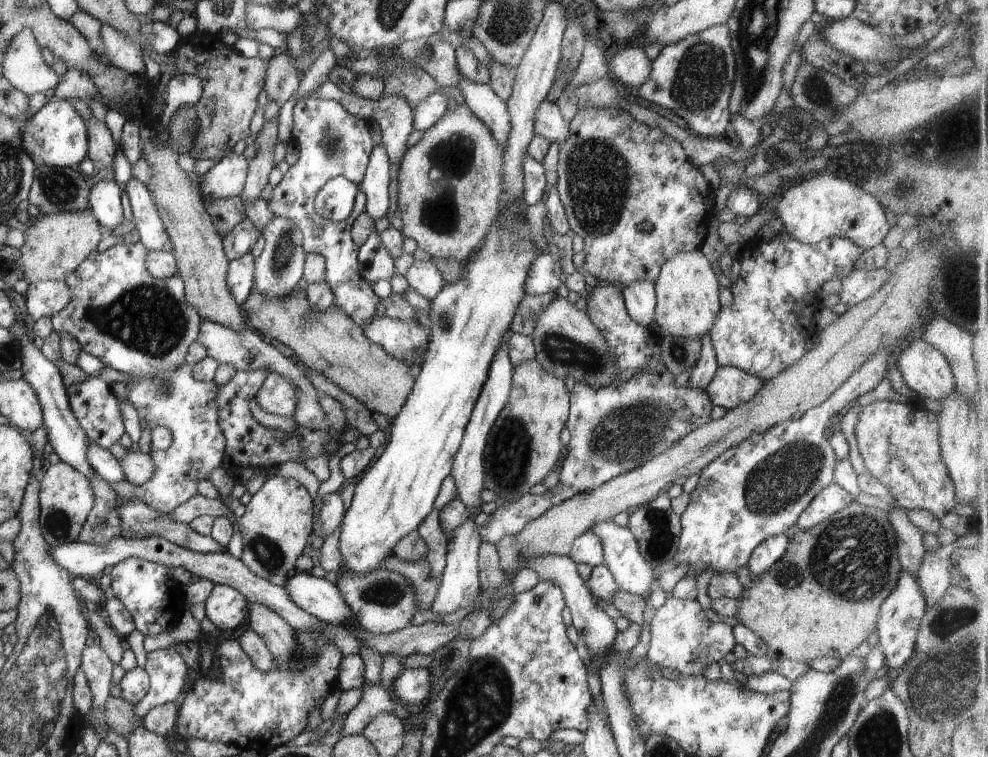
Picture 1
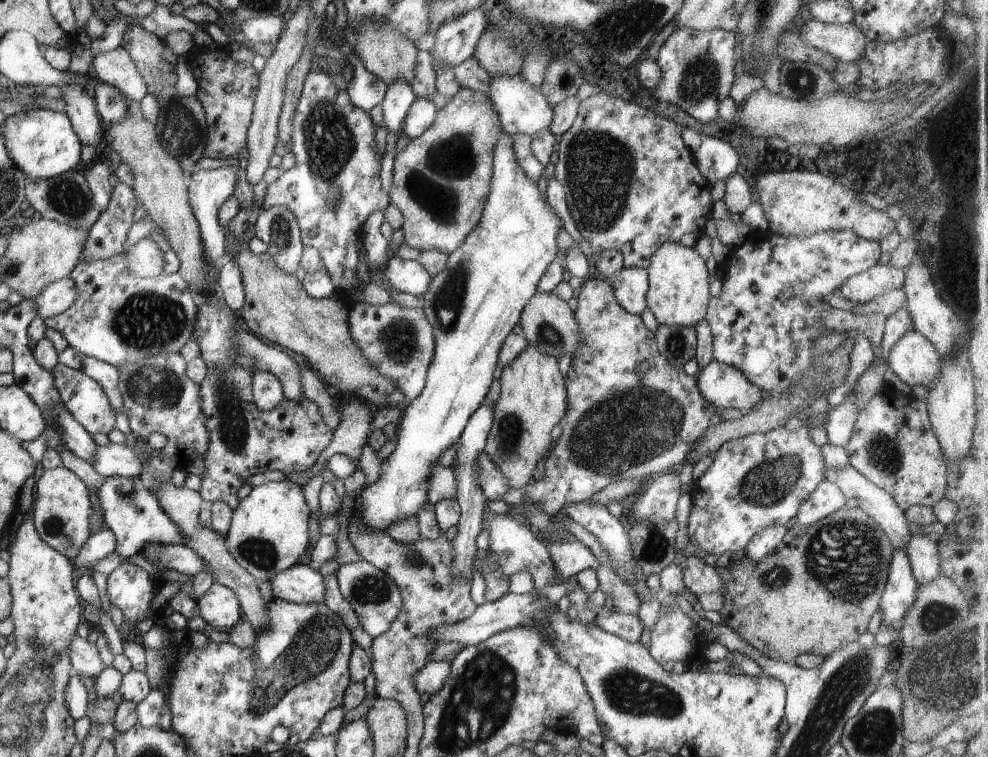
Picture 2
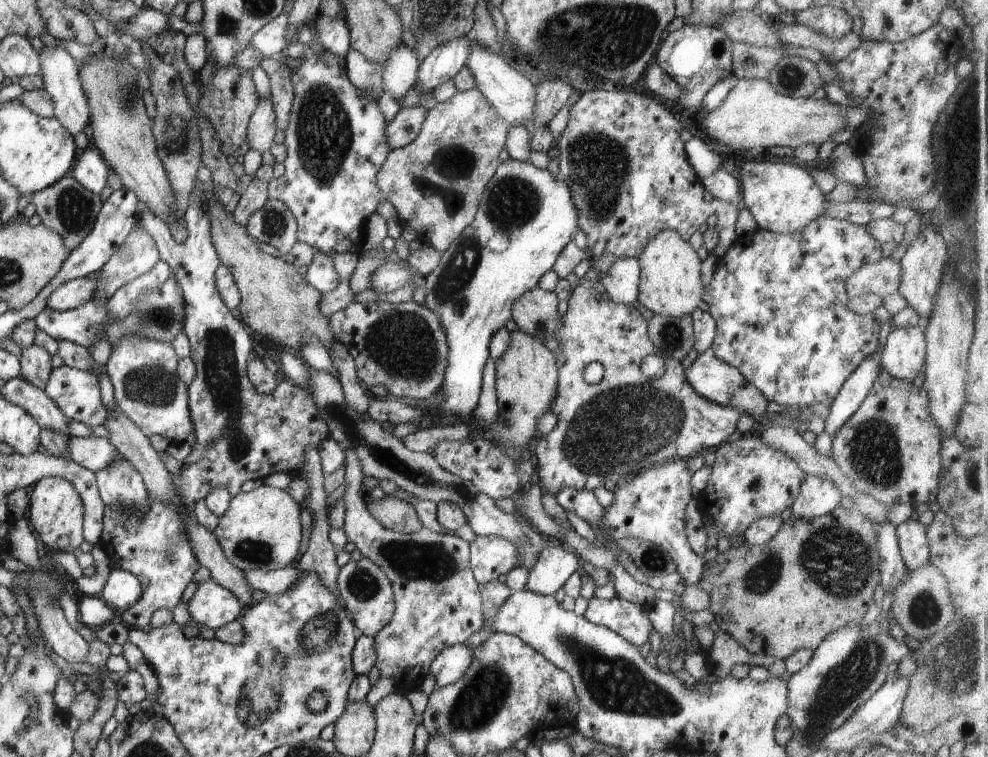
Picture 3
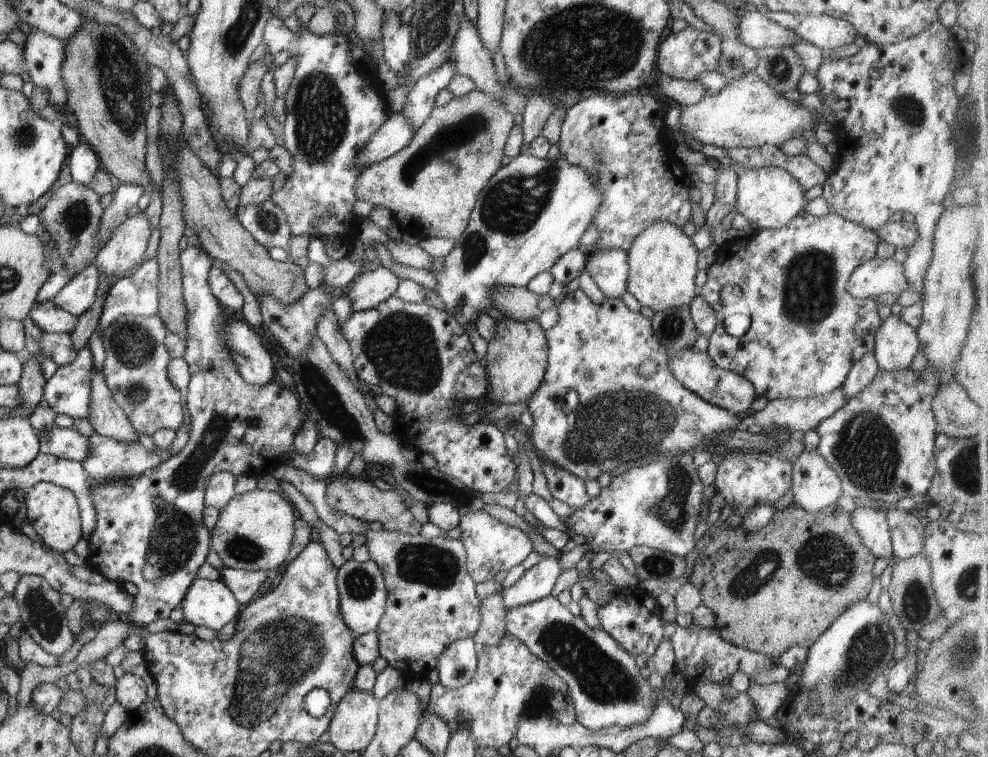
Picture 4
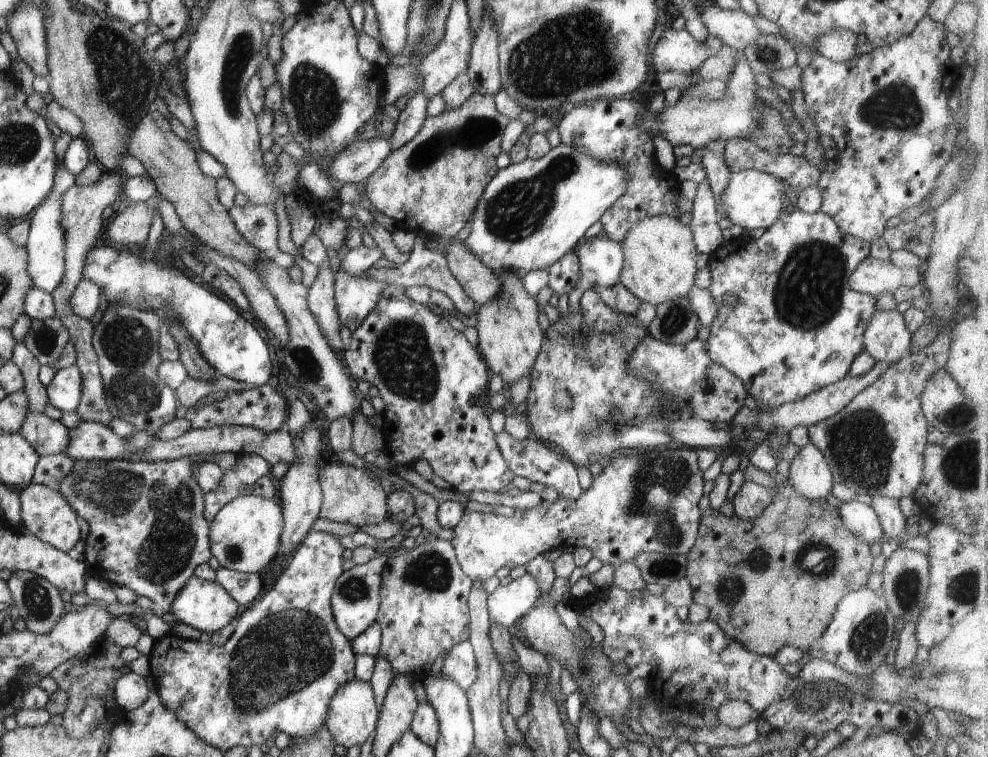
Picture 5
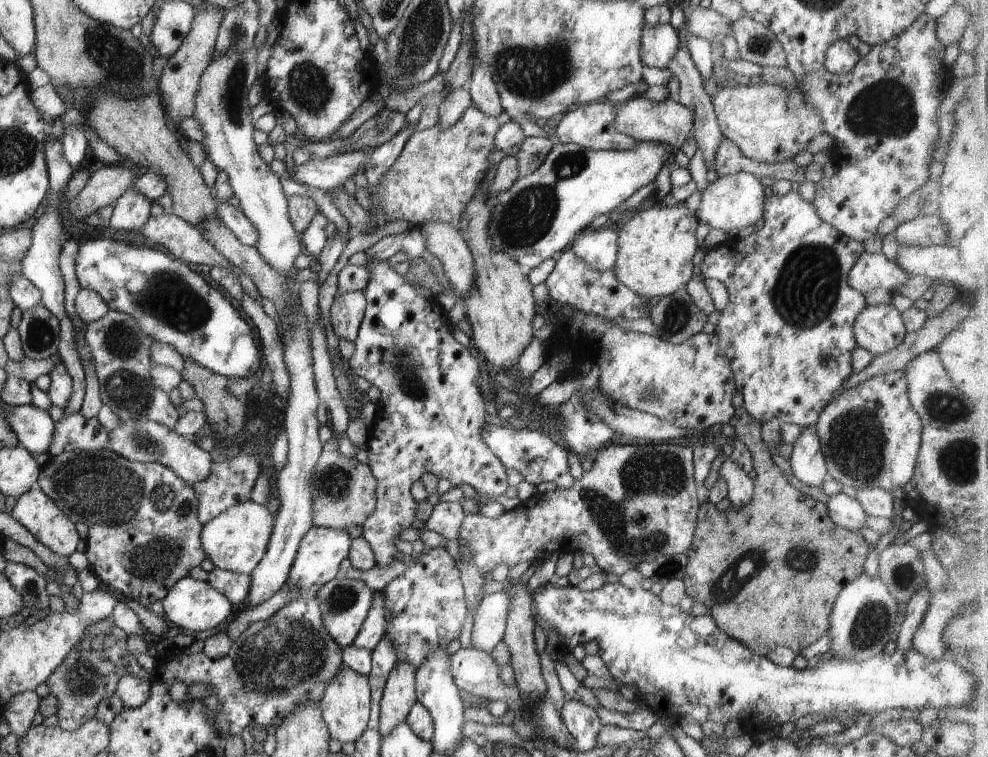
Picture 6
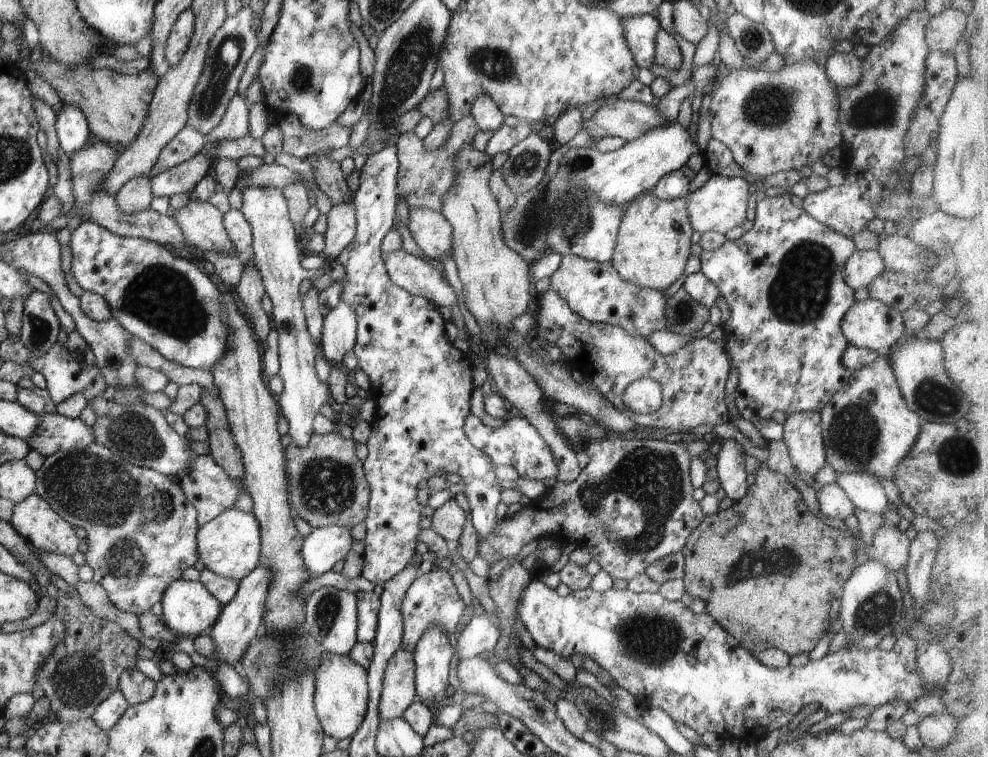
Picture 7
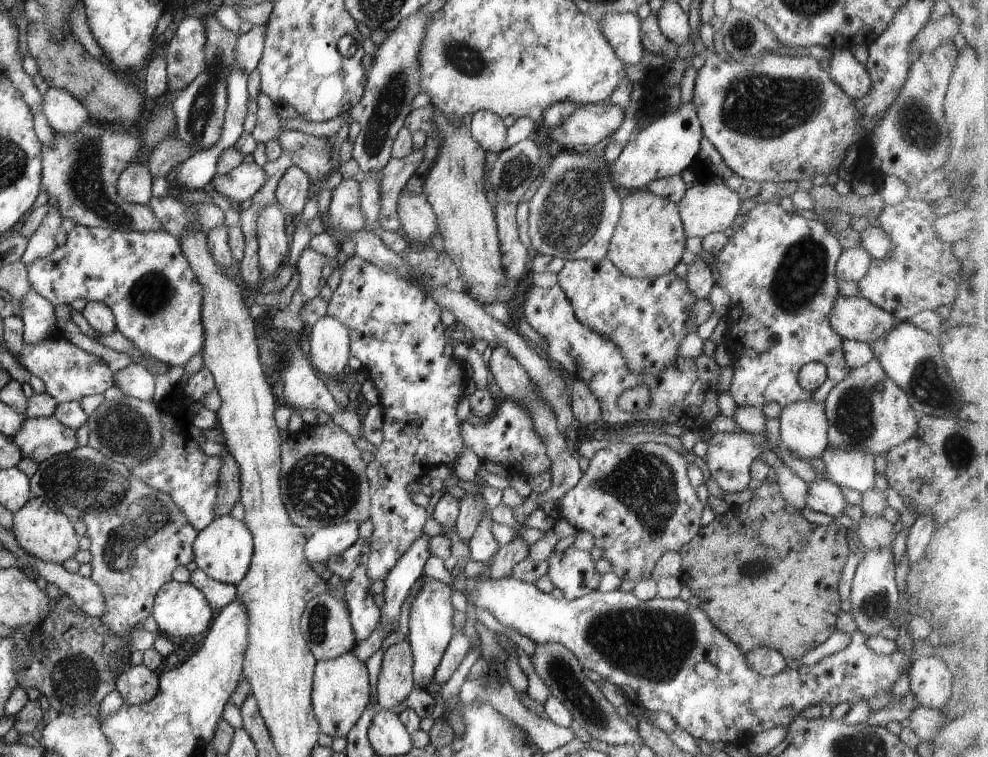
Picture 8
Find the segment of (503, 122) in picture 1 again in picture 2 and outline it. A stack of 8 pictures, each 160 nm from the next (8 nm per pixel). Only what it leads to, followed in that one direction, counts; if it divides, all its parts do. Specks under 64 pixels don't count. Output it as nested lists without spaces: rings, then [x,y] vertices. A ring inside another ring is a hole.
[[[500,128],[500,136],[498,136],[498,142],[496,142],[496,147],[493,155],[493,176],[490,184],[490,194],[488,194],[488,200],[486,200],[486,208],[482,212],[482,218],[480,223],[466,236],[466,240],[458,246],[458,249],[452,254],[448,255],[448,264],[446,268],[442,270],[439,274],[432,277],[432,284],[428,288],[428,292],[424,294],[424,314],[428,318],[429,324],[432,326],[434,334],[434,356],[432,356],[432,362],[426,370],[426,385],[422,392],[410,400],[402,409],[403,416],[400,418],[400,423],[397,424],[397,431],[395,432],[394,441],[396,443],[396,448],[393,453],[381,464],[381,476],[378,482],[372,485],[366,485],[363,488],[364,492],[360,494],[360,500],[362,500],[362,505],[360,509],[356,511],[356,517],[361,518],[361,523],[368,527],[369,529],[374,529],[375,531],[386,531],[390,525],[393,525],[397,520],[408,518],[419,511],[419,508],[427,502],[427,494],[429,487],[429,480],[431,479],[431,470],[435,469],[436,465],[440,465],[438,459],[440,455],[452,444],[458,443],[458,440],[466,428],[466,424],[470,419],[470,416],[480,406],[485,402],[486,396],[490,390],[490,386],[494,379],[494,374],[498,367],[498,356],[502,348],[504,340],[513,332],[513,329],[519,325],[520,316],[522,310],[526,307],[526,304],[532,299],[532,296],[536,294],[538,282],[542,279],[542,276],[546,274],[548,266],[557,260],[558,248],[557,248],[557,238],[560,228],[562,228],[562,222],[558,218],[558,214],[554,211],[554,208],[548,204],[544,192],[538,188],[537,182],[528,178],[524,174],[524,170],[520,168],[518,162],[514,155],[514,150],[512,149],[513,136],[506,134],[502,128]]]

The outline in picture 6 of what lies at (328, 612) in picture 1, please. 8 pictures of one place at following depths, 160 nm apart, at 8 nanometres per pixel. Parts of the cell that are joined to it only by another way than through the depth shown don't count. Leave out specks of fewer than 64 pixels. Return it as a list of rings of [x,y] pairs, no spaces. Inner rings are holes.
[[[215,568],[208,573],[207,580],[235,606],[244,604],[250,588],[251,578],[248,574],[225,571]]]

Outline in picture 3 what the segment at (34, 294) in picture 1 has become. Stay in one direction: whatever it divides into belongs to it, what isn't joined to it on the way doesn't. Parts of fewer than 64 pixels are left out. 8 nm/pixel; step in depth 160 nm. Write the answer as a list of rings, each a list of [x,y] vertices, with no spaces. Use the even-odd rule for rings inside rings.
[[[90,275],[69,280],[52,292],[48,297],[47,306],[57,311],[77,309],[93,298],[96,288],[98,284]]]

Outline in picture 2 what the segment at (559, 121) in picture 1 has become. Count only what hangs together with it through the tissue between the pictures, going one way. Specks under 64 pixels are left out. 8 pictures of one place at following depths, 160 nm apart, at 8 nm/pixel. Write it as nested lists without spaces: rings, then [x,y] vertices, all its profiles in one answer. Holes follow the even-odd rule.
[[[520,73],[516,76],[491,78],[490,88],[488,88],[486,94],[496,114],[498,114],[501,128],[510,136],[519,133],[532,136],[538,132],[548,130],[550,124],[552,124],[554,110],[550,102],[540,93],[539,88],[532,86],[528,80],[524,80]]]

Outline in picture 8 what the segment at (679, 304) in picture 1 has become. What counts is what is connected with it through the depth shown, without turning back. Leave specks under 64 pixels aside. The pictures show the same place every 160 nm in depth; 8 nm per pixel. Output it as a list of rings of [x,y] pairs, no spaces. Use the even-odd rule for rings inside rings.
[[[648,189],[623,193],[619,221],[609,242],[606,259],[627,277],[655,279],[672,272],[685,250],[685,235],[678,205]]]

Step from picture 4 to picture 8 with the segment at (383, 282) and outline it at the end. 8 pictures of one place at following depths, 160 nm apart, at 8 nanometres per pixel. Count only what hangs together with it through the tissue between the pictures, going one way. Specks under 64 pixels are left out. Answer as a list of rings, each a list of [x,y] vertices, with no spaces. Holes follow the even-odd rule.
[[[332,316],[320,317],[310,332],[309,359],[320,376],[340,376],[350,360],[348,327]]]

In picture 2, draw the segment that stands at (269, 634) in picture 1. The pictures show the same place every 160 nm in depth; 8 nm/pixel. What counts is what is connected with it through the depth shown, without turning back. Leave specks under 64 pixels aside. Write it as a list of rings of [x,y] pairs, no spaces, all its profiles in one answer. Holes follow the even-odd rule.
[[[171,478],[164,479],[163,483],[160,483],[153,492],[164,508],[164,512],[179,527],[180,534],[184,538],[183,545],[202,557],[216,583],[228,587],[236,593],[244,618],[255,628],[256,632],[268,626],[267,606],[260,595],[259,582],[247,570],[244,570],[230,554],[225,545],[224,535],[216,532],[211,526],[205,527],[199,523],[199,512],[205,507],[200,493],[185,486],[176,486]]]

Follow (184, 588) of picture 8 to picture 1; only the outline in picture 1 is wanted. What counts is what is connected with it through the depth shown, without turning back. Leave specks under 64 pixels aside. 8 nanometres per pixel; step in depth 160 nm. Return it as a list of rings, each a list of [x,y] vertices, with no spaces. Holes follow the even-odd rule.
[[[215,585],[204,606],[210,622],[224,632],[242,624],[249,613],[249,602],[245,595],[226,585]]]

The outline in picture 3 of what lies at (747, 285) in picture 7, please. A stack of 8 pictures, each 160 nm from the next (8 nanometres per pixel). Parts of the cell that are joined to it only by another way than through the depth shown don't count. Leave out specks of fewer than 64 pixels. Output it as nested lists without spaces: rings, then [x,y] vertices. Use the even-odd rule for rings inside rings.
[[[825,215],[812,220],[806,228],[792,233],[774,233],[757,229],[753,233],[738,235],[728,251],[718,258],[712,280],[708,286],[705,286],[702,295],[703,307],[714,317],[717,324],[717,333],[711,346],[712,352],[716,355],[716,358],[736,367],[748,382],[751,382],[755,388],[758,388],[766,396],[766,400],[769,402],[796,408],[816,406],[816,404],[830,408],[836,394],[838,394],[848,376],[858,368],[866,356],[877,353],[881,330],[881,326],[874,318],[873,313],[860,316],[860,314],[856,315],[856,312],[848,310],[849,296],[845,290],[846,280],[856,270],[860,270],[862,266],[878,262],[882,258],[881,244],[871,236],[866,226],[847,222],[846,220],[837,220]]]

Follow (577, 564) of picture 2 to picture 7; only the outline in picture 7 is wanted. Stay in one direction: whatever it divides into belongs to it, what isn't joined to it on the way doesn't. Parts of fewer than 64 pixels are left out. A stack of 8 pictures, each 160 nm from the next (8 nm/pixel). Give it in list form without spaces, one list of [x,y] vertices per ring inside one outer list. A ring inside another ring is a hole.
[[[495,614],[472,617],[469,624],[457,635],[455,652],[459,660],[478,657],[484,652],[494,651],[499,641],[501,629],[494,623]],[[492,617],[492,620],[490,620]],[[493,621],[493,622],[492,622]]]

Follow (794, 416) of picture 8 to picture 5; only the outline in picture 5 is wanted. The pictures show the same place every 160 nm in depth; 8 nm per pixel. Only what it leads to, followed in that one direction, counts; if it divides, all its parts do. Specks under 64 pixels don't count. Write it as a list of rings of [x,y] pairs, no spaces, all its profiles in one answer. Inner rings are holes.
[[[806,443],[796,456],[790,461],[790,475],[786,480],[795,488],[795,491],[808,500],[827,500],[828,494],[832,494],[832,483],[834,482],[833,474],[828,468],[824,454],[819,448],[812,443]]]

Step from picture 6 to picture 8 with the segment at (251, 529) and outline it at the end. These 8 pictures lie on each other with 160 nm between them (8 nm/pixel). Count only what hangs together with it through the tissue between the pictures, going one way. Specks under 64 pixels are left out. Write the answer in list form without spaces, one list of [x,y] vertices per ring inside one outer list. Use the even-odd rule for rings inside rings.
[[[226,515],[216,517],[203,528],[193,542],[193,560],[198,569],[203,570],[215,581],[232,586],[237,585],[246,576],[253,555],[253,536],[244,521]]]

